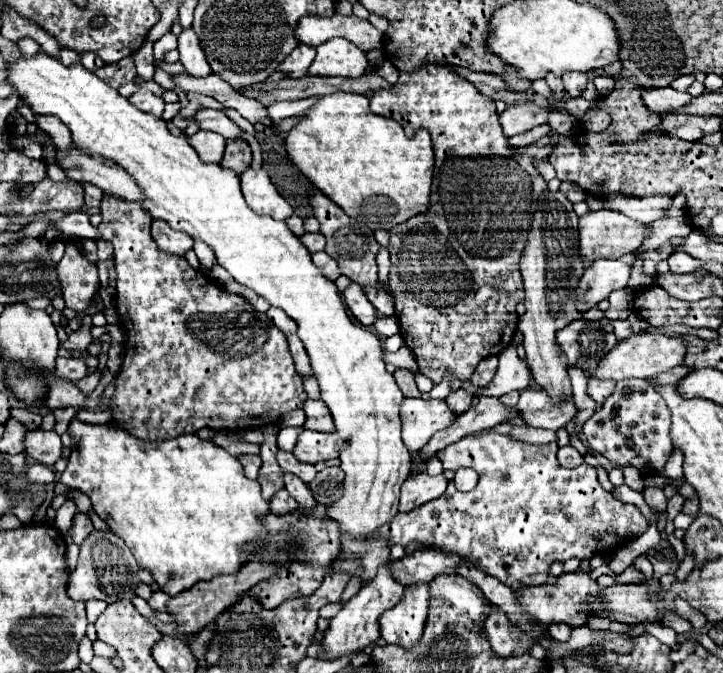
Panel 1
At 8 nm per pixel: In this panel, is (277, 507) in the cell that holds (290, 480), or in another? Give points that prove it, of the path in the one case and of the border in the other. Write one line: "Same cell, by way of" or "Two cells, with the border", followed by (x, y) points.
Two cells, with the border (284, 488), (289, 492), (289, 495), (291, 495), (293, 499), (297, 500), (297, 503), (299, 503), (300, 508)

